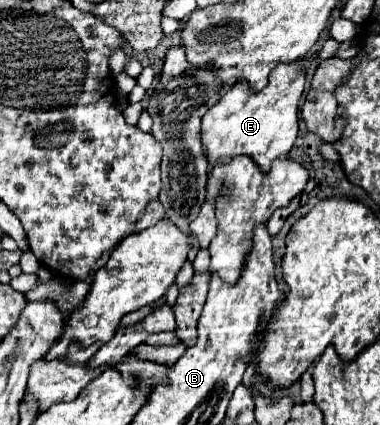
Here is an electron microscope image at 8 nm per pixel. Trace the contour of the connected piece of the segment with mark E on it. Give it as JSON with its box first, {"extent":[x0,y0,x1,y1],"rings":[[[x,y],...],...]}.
{"extent":[202,61,304,173],"rings":[[[294,61],[294,63],[280,63],[278,67],[272,69],[270,73],[270,81],[268,85],[258,91],[258,93],[250,93],[250,89],[242,83],[236,83],[234,87],[230,87],[222,99],[208,109],[208,113],[202,117],[202,145],[204,145],[204,155],[208,159],[208,165],[214,167],[218,163],[228,163],[232,157],[236,155],[246,155],[250,157],[256,165],[260,165],[262,173],[270,171],[270,165],[274,159],[286,157],[296,141],[298,135],[298,105],[300,105],[300,97],[304,91],[304,71],[302,71],[302,63]]]}

